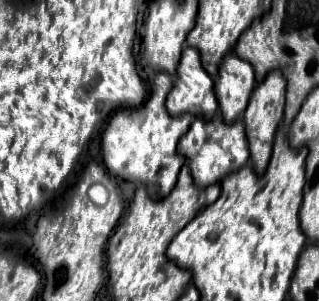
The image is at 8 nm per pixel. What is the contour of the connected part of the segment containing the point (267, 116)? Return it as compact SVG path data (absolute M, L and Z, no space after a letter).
M274 69L266 75L262 85L258 85L248 101L246 113L244 113L244 125L246 125L246 137L250 145L250 159L254 161L254 171L262 175L266 171L266 165L270 161L272 153L272 143L274 143L274 133L278 129L278 123L284 115L284 95L286 95L286 79L280 69Z

